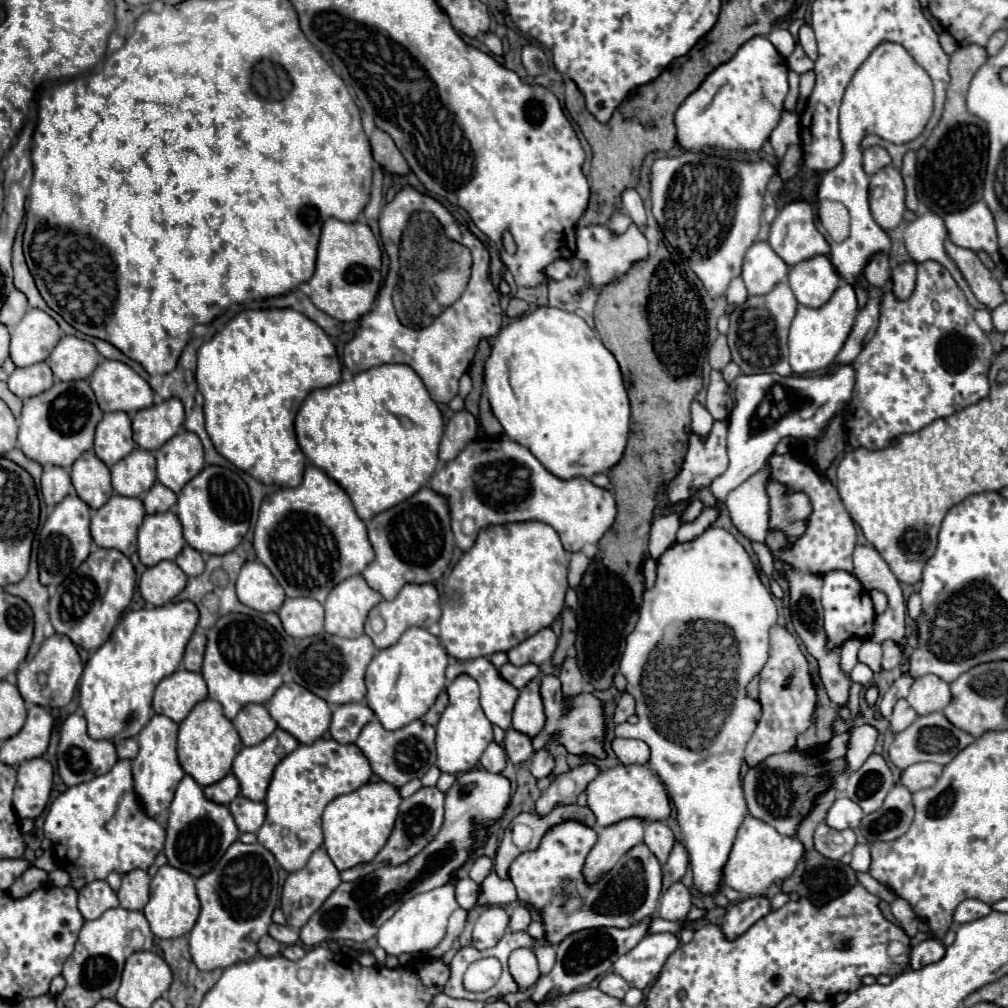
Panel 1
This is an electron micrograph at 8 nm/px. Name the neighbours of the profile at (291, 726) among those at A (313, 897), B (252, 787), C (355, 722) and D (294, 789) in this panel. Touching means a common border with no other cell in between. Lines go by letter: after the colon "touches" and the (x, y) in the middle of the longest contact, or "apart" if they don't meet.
A: apart
B: touches (290, 734)
C: touches (330, 719)
D: touches (312, 742)

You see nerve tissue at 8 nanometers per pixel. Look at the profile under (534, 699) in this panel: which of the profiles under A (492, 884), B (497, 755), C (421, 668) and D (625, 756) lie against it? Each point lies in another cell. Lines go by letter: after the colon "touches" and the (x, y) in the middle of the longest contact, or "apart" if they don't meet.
A: apart
B: apart
C: apart
D: apart

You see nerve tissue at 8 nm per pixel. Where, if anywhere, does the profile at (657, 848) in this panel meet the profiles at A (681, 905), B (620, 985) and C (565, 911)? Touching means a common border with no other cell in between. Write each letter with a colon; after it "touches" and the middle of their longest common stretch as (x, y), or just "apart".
A: apart
B: apart
C: touches (652, 852)

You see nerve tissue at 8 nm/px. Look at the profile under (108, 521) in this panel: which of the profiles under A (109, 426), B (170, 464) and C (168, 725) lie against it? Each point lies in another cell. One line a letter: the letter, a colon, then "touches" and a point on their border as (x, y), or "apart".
A: apart
B: apart
C: apart

